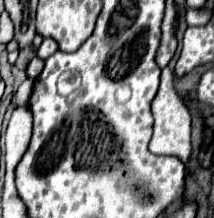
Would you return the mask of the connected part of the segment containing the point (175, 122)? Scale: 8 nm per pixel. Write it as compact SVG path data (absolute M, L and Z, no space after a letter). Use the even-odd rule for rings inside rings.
M169 67L161 70L159 88L152 101L154 124L149 150L156 155L176 155L186 163L190 157L190 111L175 89L174 77L174 72Z

